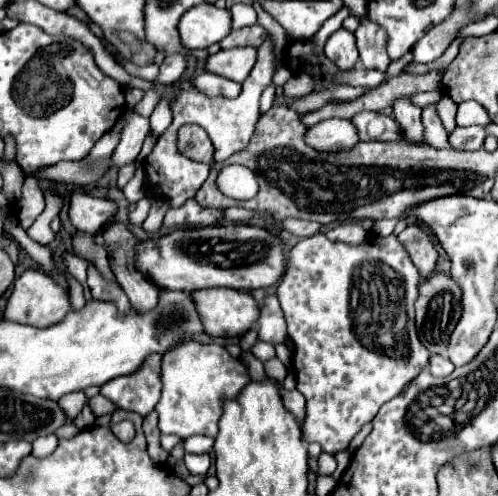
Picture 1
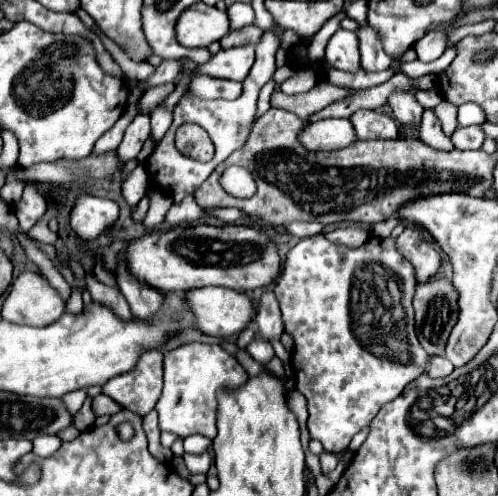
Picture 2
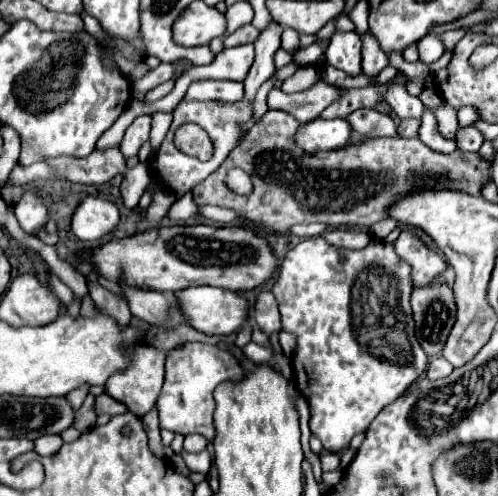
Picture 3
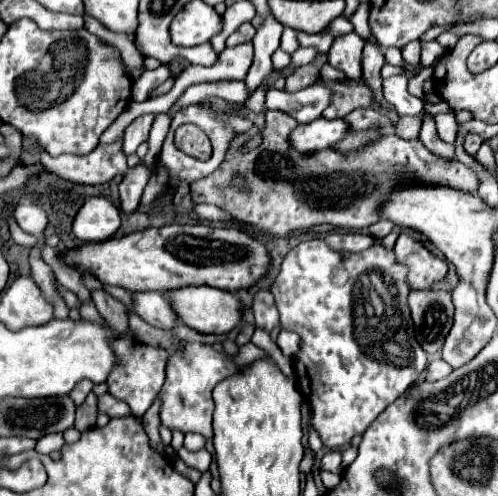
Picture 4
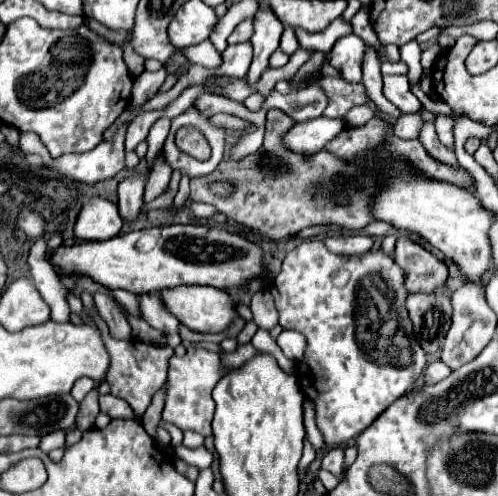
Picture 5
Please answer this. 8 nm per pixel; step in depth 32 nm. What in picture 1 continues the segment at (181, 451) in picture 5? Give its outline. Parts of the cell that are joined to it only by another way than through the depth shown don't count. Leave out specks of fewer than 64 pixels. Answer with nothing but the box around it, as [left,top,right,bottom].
[184,454,210,474]

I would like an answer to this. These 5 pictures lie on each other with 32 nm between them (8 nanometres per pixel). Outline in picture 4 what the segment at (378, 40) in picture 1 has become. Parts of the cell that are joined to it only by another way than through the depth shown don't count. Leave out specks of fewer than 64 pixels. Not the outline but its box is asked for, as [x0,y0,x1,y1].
[362,40,394,110]

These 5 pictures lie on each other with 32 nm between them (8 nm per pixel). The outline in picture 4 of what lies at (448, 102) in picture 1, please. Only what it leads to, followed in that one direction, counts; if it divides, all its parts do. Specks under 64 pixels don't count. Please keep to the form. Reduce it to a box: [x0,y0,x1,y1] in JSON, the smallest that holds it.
[434,110,454,142]

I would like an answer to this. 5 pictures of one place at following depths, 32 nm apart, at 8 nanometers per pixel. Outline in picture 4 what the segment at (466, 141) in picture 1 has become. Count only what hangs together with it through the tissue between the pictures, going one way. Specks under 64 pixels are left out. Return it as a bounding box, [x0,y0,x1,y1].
[464,132,482,154]

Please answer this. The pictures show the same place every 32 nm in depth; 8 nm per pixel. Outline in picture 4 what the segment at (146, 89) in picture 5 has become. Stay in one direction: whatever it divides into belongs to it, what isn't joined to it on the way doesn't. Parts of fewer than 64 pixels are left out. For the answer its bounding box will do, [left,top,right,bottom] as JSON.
[132,64,172,100]

